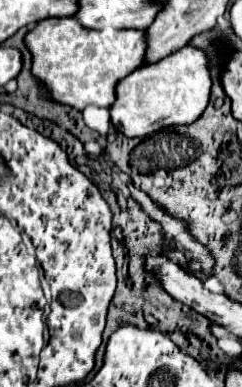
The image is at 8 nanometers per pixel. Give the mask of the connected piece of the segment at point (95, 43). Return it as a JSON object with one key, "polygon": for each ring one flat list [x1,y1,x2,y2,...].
{"polygon":[[53,17,43,19,37,23,33,31,27,33,25,43,29,51,33,53,33,75,41,79,47,89,53,93,53,99,69,105,73,109,83,111,87,105,97,107,111,107,115,103,115,87,117,83,131,71,143,67,145,51,147,51,147,31,139,29,115,29,115,31,97,31,97,29,85,29,75,17]]}

